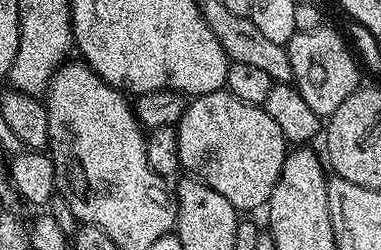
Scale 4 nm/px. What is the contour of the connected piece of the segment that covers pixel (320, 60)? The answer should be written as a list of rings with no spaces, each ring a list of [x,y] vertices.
[[[321,27],[312,31],[296,32],[285,44],[288,59],[292,59],[294,88],[300,91],[300,95],[304,95],[308,107],[312,107],[312,111],[316,111],[316,115],[323,119],[330,118],[336,107],[340,107],[340,103],[344,103],[344,99],[348,99],[352,91],[360,88],[359,62],[347,38],[343,34],[342,37],[334,29]]]

